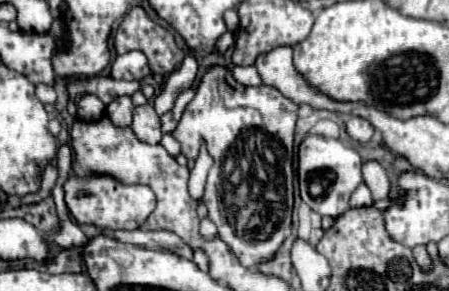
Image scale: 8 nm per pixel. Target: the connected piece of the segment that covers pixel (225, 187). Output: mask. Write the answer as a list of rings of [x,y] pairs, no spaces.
[[[212,67],[204,75],[196,89],[196,97],[186,105],[178,127],[172,131],[174,139],[182,145],[182,155],[186,159],[196,159],[200,147],[206,147],[214,159],[208,171],[208,181],[204,189],[204,205],[208,207],[208,219],[218,227],[218,235],[238,261],[252,269],[260,263],[268,263],[276,257],[282,247],[286,233],[290,231],[292,219],[292,153],[294,153],[294,125],[296,125],[298,105],[286,99],[280,91],[268,85],[244,87],[234,81],[232,71],[224,67]]]

